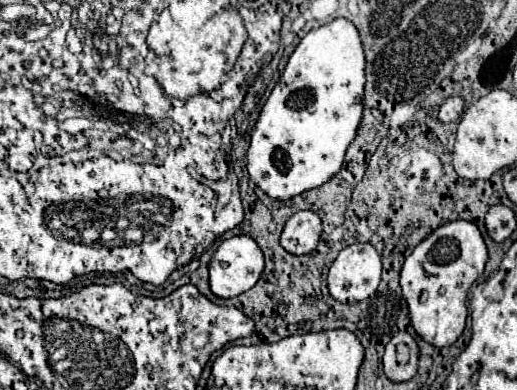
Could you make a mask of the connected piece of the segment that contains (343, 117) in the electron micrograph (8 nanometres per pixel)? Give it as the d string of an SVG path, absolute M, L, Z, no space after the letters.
M337 17L319 29L309 31L289 57L287 67L261 109L257 125L251 133L251 145L247 151L247 171L251 181L271 199L279 201L327 183L341 169L347 147L357 135L363 115L363 87L365 55L357 27L349 19Z

